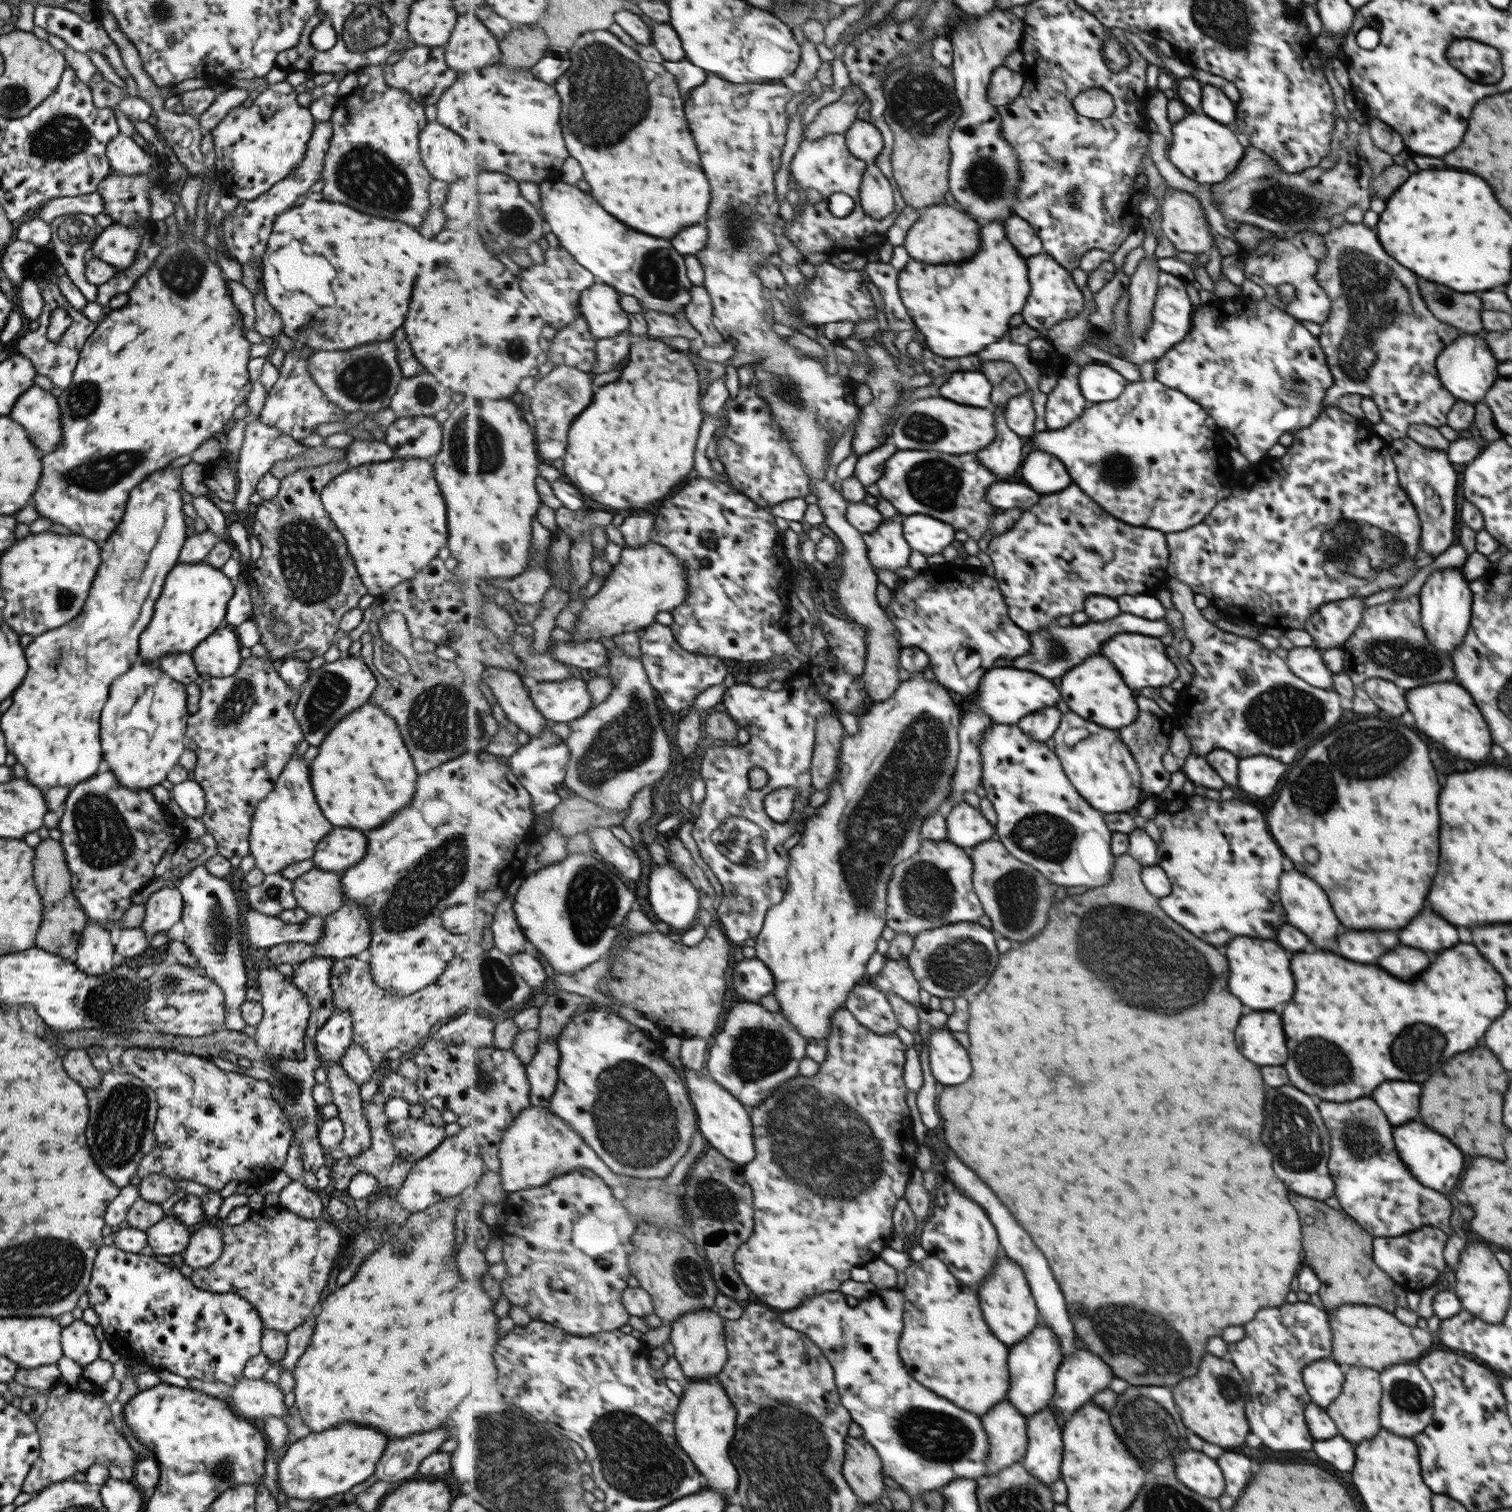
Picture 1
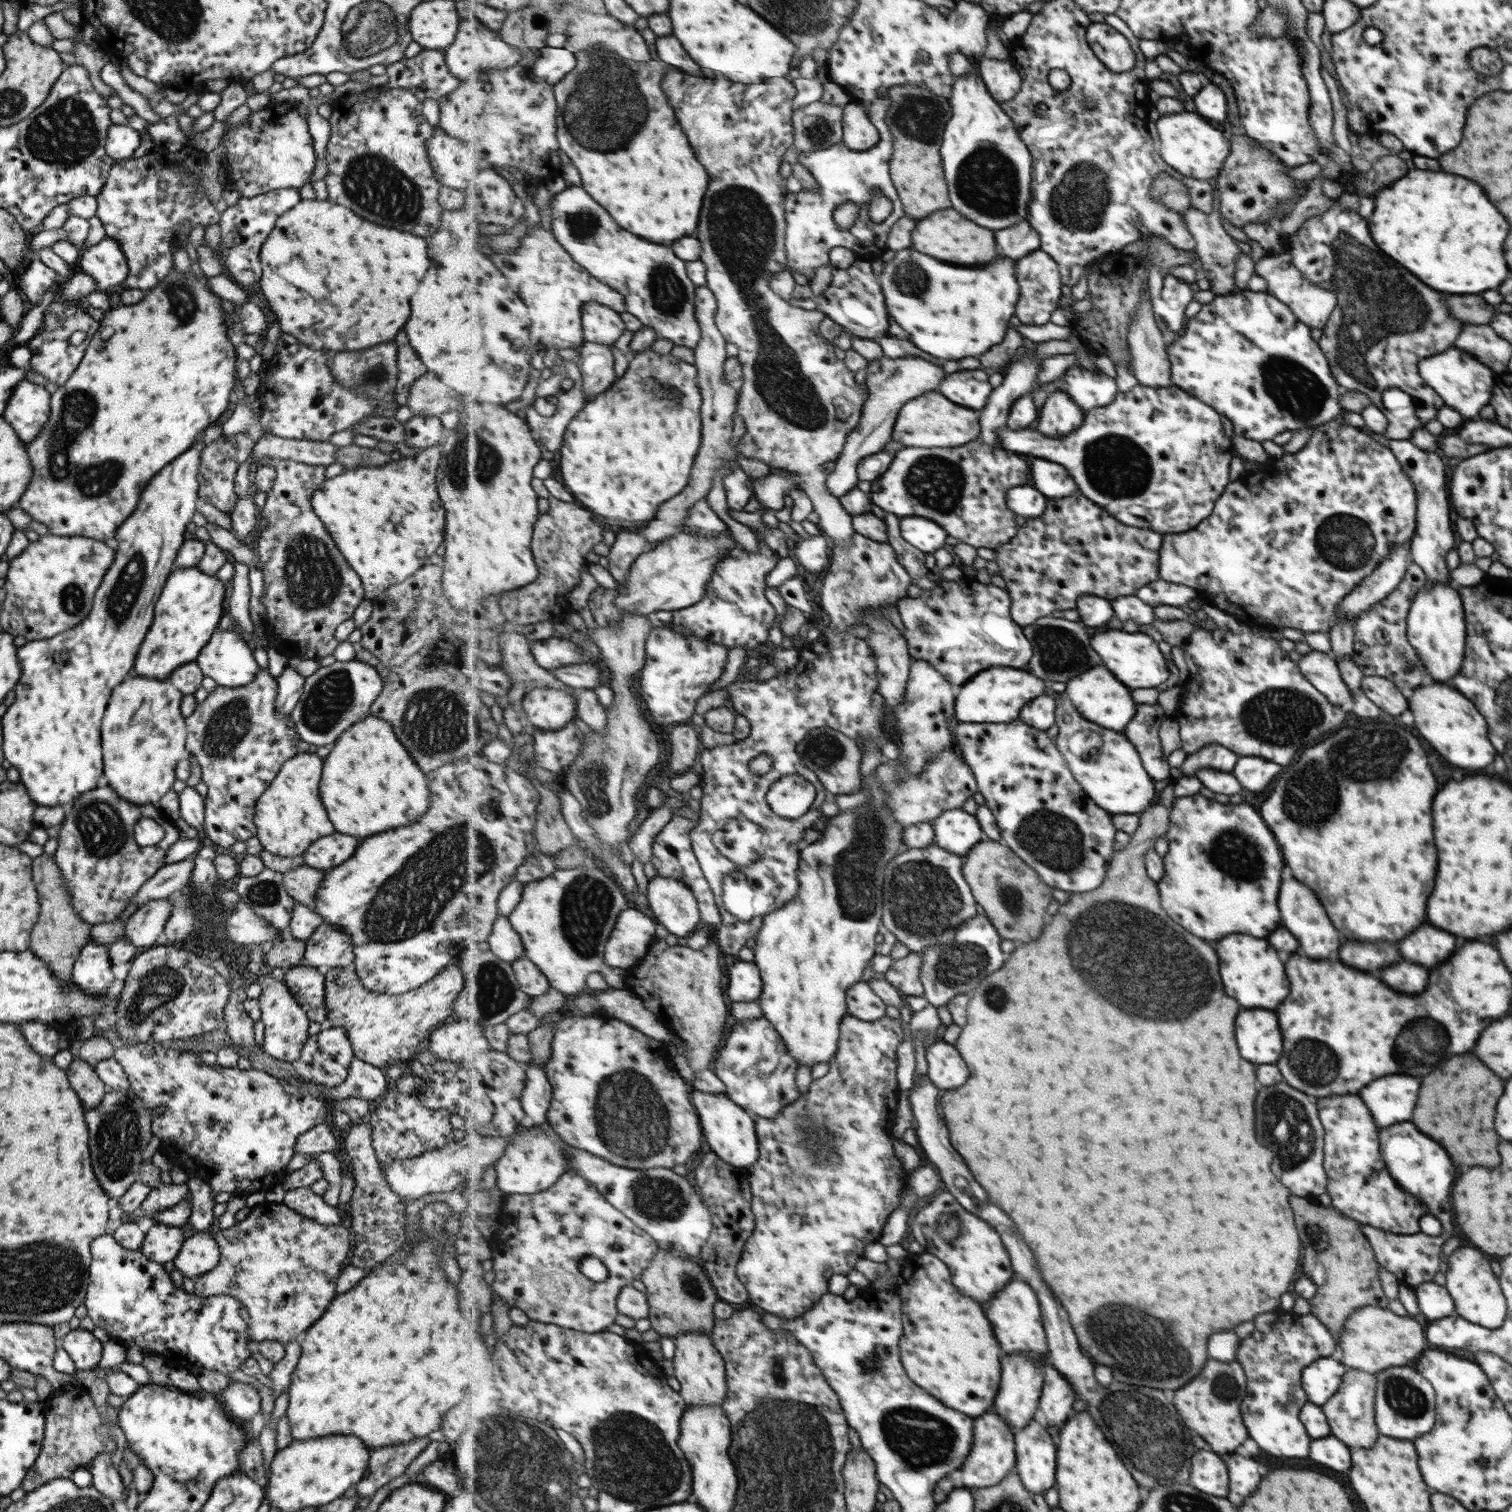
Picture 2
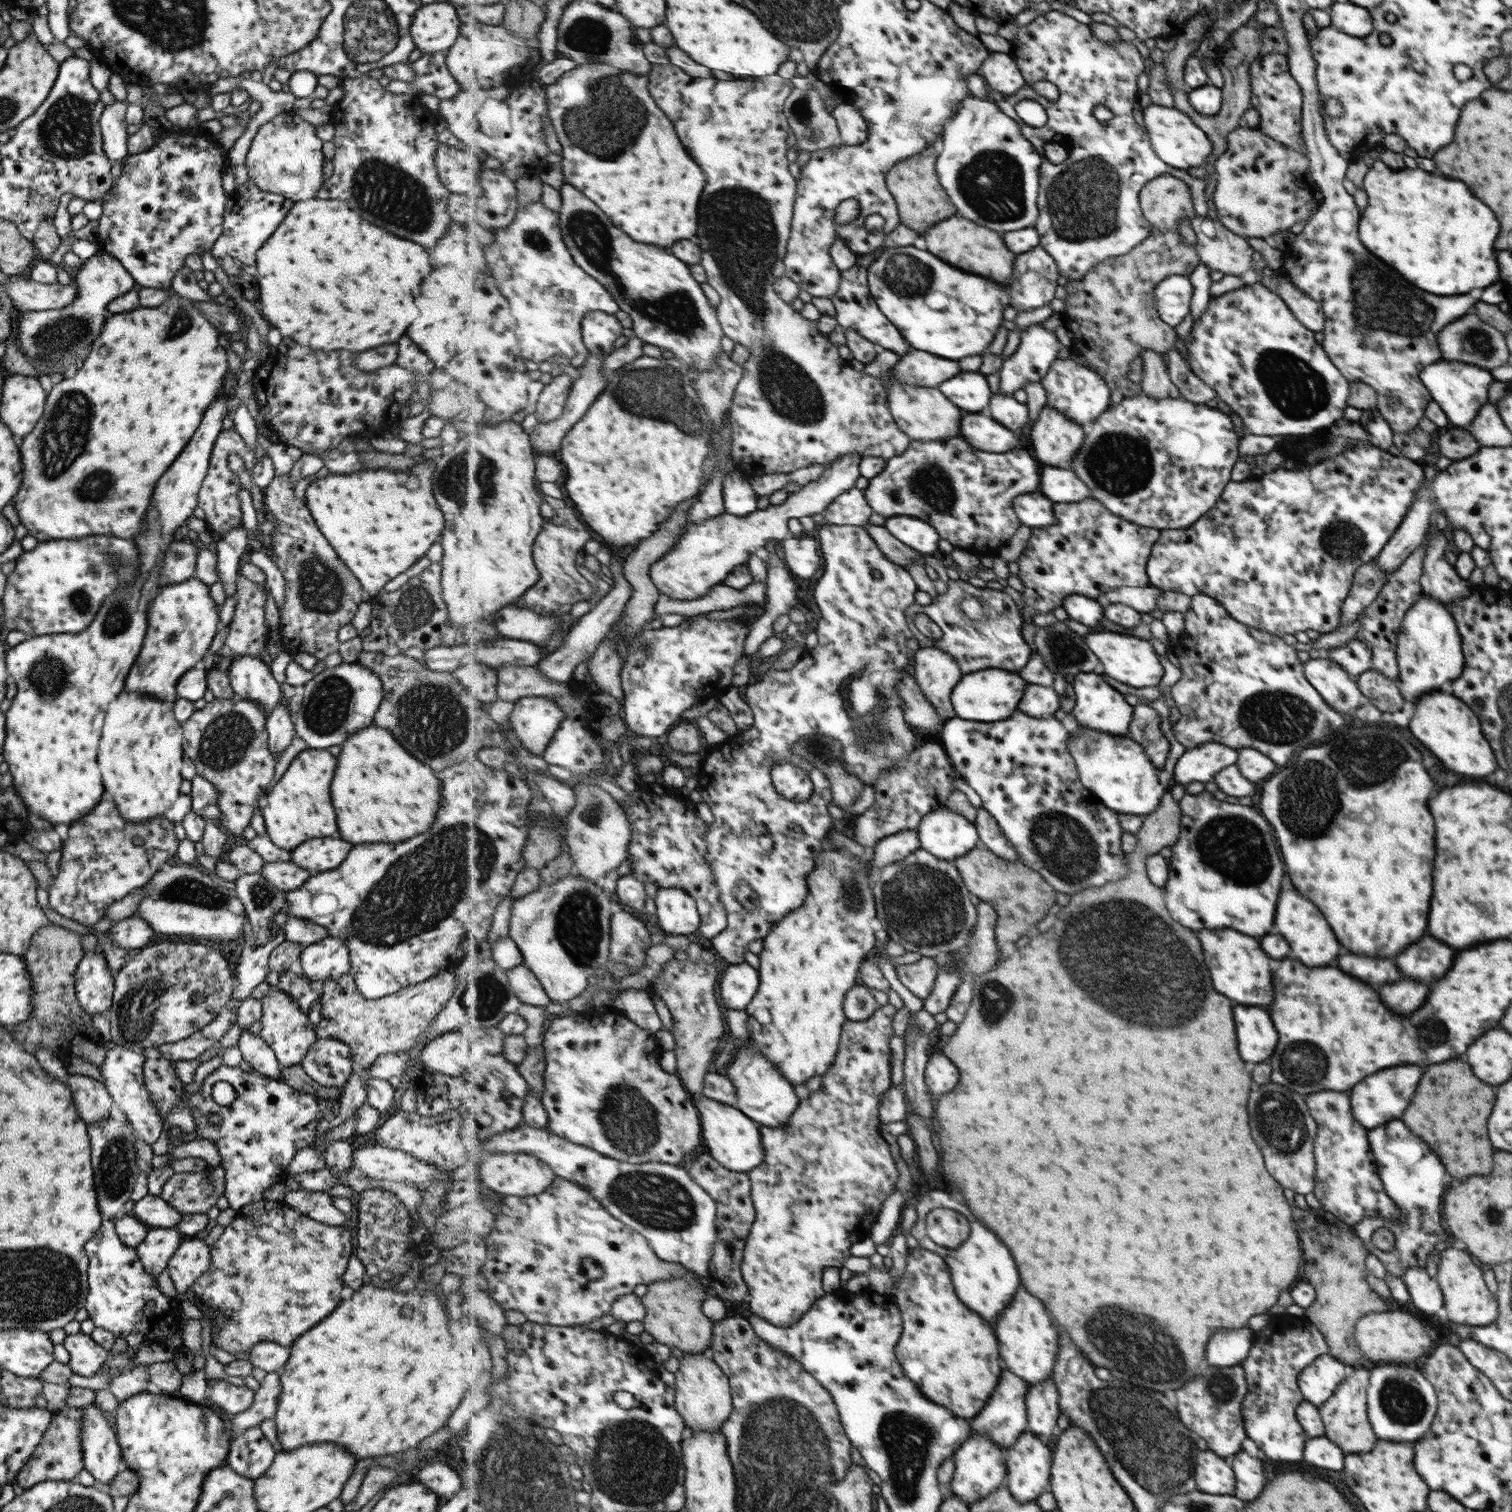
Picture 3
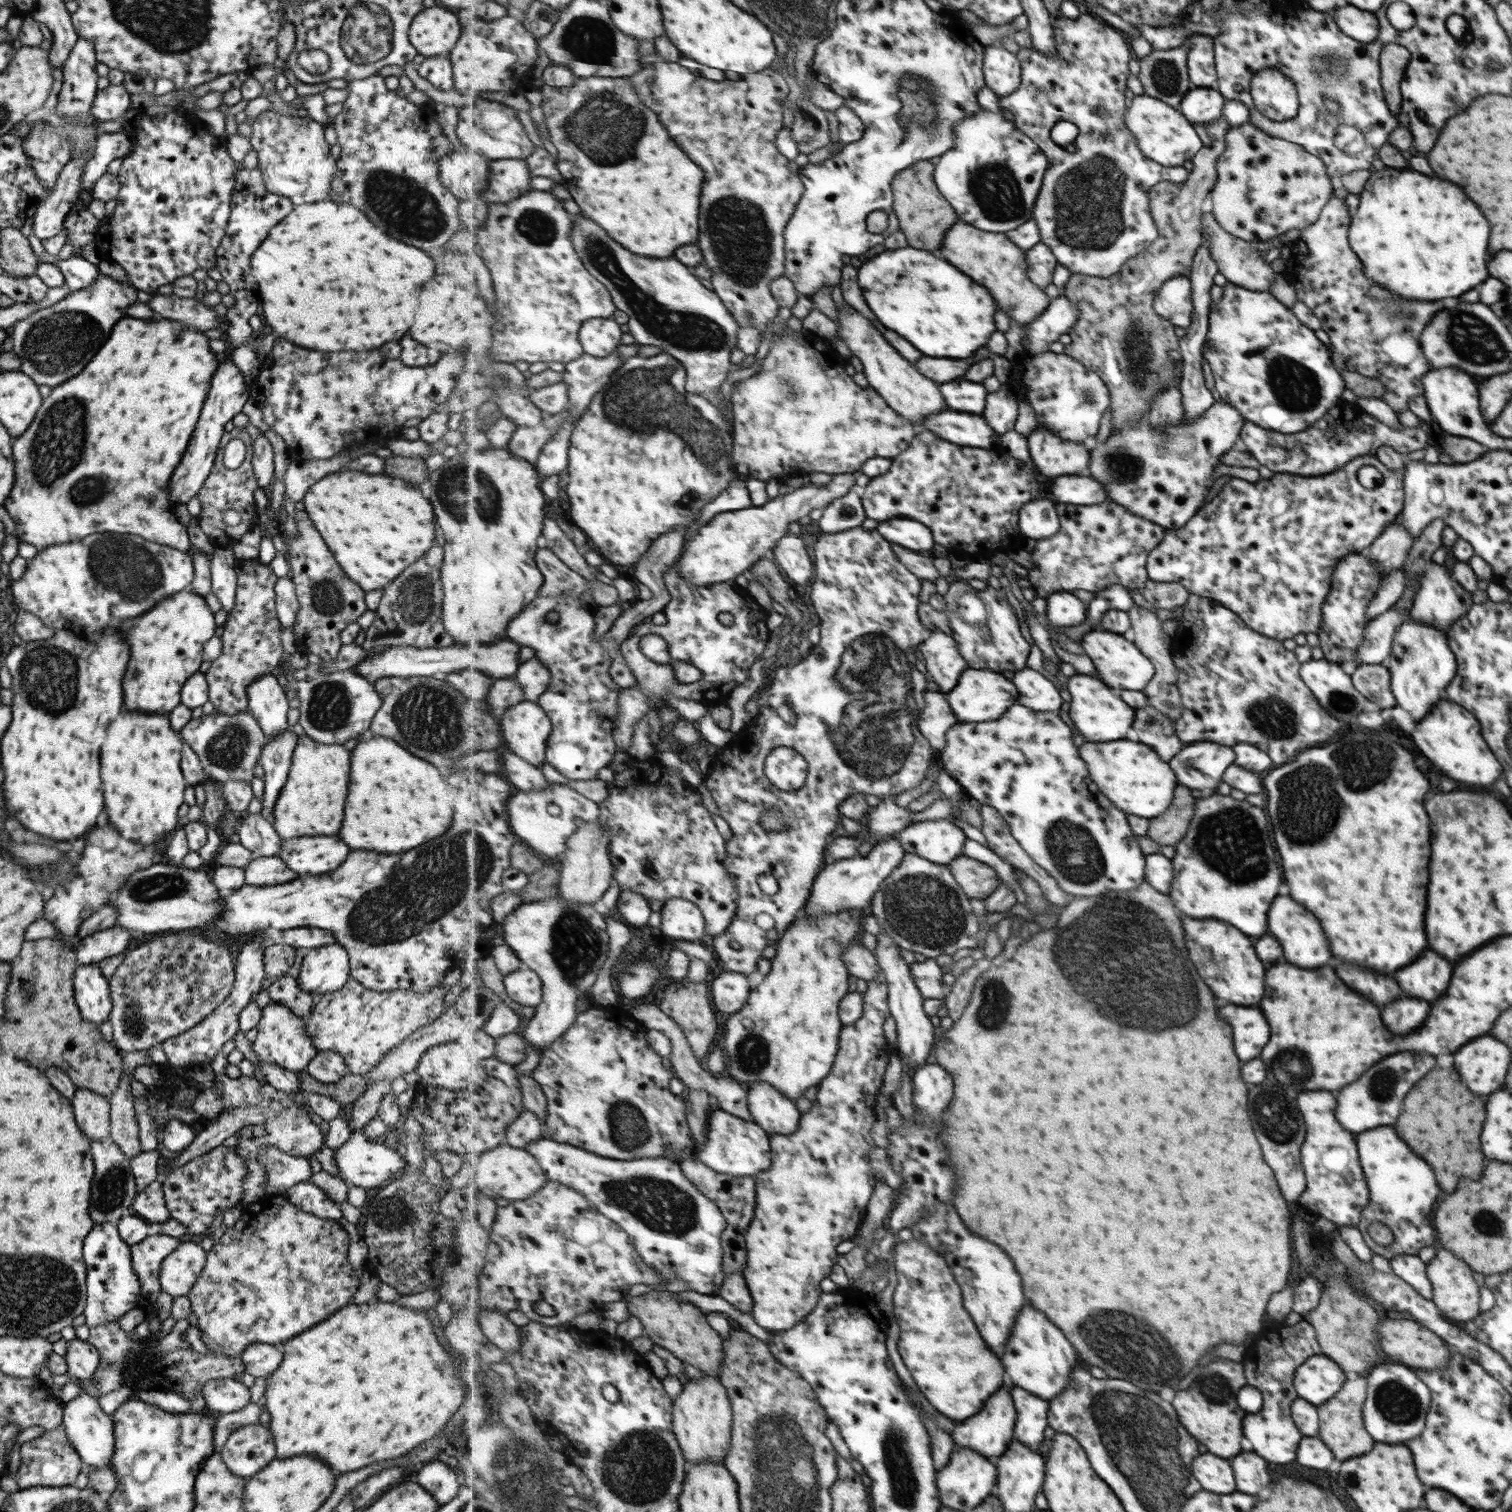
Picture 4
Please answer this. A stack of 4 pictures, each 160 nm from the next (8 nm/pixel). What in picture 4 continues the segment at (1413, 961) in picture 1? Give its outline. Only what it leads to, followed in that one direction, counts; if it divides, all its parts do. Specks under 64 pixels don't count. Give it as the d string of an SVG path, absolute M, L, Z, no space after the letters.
M1399 996L1395 1002L1383 1006L1383 1022L1395 1030L1395 1034L1403 1036L1421 1026L1427 1016L1427 1002L1411 996Z

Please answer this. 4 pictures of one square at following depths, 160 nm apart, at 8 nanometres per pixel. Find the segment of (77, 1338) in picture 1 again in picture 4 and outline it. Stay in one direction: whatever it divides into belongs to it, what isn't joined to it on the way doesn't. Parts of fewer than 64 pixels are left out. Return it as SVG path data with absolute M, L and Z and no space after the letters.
M76 1337L66 1342L66 1375L75 1376L79 1380L85 1381L96 1371L99 1364L99 1353L97 1349L86 1340Z

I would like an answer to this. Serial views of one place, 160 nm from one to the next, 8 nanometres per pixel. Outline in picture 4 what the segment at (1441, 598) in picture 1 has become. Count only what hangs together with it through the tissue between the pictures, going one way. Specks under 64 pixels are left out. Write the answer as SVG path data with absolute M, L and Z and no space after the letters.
M1409 616L1400 622L1392 636L1387 664L1395 702L1409 712L1415 722L1430 712L1456 673L1456 660L1449 648L1446 633Z

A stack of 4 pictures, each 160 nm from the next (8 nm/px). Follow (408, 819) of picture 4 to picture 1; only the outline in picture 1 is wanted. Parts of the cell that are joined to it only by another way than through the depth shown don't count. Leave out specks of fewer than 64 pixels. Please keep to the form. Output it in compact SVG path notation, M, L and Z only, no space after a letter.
M364 702L340 718L326 736L308 769L317 806L333 826L373 830L411 800L415 770L409 752L401 742L395 720L387 718L378 706Z

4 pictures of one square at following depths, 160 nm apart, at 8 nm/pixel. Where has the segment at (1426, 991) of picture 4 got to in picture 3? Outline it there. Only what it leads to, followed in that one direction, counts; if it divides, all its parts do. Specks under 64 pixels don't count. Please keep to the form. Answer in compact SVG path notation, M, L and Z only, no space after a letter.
M1425 936L1419 942L1405 946L1403 954L1395 958L1395 962L1399 962L1399 970L1403 970L1407 978L1415 978L1423 984L1429 984L1443 976L1449 970L1451 960L1453 950L1431 936Z

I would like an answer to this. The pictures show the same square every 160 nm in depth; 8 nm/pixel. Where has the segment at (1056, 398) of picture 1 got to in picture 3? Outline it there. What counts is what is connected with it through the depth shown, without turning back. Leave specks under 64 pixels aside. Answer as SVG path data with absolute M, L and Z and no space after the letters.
M1045 404L1032 426L1028 446L1041 464L1073 469L1072 462L1085 442L1086 433L1081 423L1075 422L1054 406Z

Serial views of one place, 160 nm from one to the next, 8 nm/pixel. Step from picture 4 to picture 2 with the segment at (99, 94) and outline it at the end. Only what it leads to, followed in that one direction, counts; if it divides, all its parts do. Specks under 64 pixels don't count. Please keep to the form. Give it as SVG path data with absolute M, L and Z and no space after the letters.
M111 124L107 127L107 135L104 142L104 151L115 162L118 160L133 158L131 154L139 146L140 135L128 125Z

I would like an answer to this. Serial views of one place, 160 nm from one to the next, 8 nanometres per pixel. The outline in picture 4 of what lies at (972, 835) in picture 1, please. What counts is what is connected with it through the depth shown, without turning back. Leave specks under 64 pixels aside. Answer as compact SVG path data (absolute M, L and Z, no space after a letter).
M946 817L911 823L897 838L907 853L923 855L942 865L949 865L966 850L967 833L958 825L957 819Z

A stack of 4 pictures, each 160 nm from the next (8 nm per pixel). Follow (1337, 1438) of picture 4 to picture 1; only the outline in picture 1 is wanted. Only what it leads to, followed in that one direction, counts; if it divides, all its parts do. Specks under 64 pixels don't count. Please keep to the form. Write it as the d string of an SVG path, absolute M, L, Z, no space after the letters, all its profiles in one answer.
M1359 1367L1347 1368L1346 1382L1342 1385L1343 1394L1339 1394L1339 1402L1327 1405L1327 1414L1334 1422L1339 1422L1339 1434L1349 1442L1361 1442L1373 1438L1381 1426L1381 1373L1376 1370Z

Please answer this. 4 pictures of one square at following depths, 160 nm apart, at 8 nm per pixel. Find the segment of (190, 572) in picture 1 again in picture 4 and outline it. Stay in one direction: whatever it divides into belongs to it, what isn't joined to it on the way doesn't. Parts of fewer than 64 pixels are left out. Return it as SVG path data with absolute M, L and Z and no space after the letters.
M181 589L165 597L147 612L121 624L123 638L127 638L130 657L124 672L123 704L127 710L151 714L167 714L180 703L183 683L203 661L203 645L215 632L216 624L204 597Z

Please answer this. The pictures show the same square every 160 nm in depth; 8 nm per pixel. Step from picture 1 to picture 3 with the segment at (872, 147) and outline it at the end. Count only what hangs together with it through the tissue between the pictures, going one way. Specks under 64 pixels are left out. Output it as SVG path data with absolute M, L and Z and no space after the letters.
M839 102L831 113L837 119L842 145L864 144L869 139L868 122L856 106Z

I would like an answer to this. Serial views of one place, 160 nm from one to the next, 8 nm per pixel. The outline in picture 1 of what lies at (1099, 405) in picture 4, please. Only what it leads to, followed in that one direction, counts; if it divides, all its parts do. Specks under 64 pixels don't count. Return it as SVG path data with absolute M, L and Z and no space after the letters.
M1102 362L1085 365L1081 369L1079 382L1089 404L1117 400L1129 384L1117 370Z

